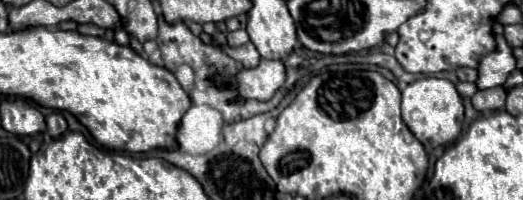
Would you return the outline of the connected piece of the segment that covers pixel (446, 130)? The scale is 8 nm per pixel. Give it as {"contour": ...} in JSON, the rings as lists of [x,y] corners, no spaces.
{"contour":[[[438,77],[418,79],[406,85],[406,89],[402,91],[402,121],[428,151],[452,143],[458,139],[462,131],[462,121],[464,121],[462,97],[458,95],[454,83],[448,79],[438,79]]]}

